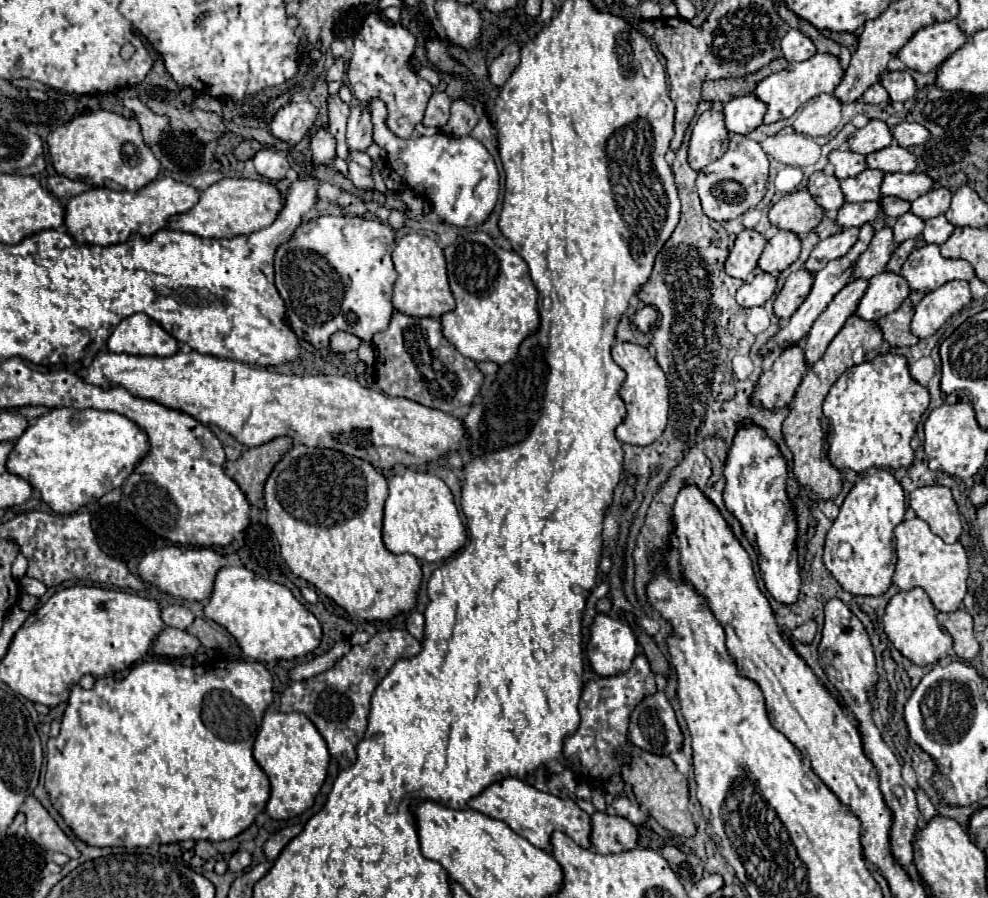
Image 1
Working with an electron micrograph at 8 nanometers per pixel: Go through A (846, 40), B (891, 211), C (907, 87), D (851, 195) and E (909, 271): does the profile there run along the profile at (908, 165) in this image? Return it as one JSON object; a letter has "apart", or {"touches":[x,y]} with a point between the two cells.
{"A":"apart","B":"apart","C":"apart","D":{"touches":[877,169]},"E":"apart"}

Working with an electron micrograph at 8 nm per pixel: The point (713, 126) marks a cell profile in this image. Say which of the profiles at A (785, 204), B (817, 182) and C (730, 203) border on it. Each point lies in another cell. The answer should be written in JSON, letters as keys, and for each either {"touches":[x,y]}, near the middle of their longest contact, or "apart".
{"A":"apart","B":"apart","C":{"touches":[718,157]}}

